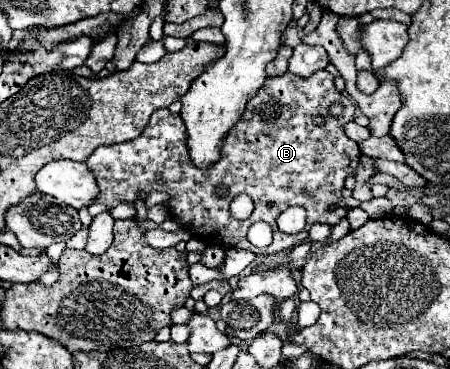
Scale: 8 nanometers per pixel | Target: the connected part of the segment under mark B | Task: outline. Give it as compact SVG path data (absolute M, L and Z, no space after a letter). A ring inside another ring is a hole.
M287 70L281 76L267 78L251 102L247 102L243 118L239 118L227 132L227 138L223 138L219 162L207 170L199 170L189 160L183 120L167 108L159 108L151 114L151 120L139 138L101 146L85 164L95 174L99 186L95 202L115 208L117 204L139 200L143 192L167 192L169 202L165 206L169 208L171 218L205 246L241 248L267 256L303 242L313 222L337 224L347 216L349 208L337 204L343 200L341 190L345 178L355 174L361 158L357 142L349 140L343 132L345 122L351 122L353 114L355 104L335 88L333 74L317 70L311 78L295 78L295 74ZM331 102L343 104L339 120L329 116ZM315 116L321 116L325 124L315 124ZM221 186L227 190L223 196L219 194ZM237 192L247 192L255 202L255 210L247 220L235 220L229 214L229 202ZM303 192L309 192L311 198L305 198ZM269 202L273 202L271 208L267 206ZM289 206L303 206L307 210L307 224L299 234L285 234L277 228L277 216ZM259 220L267 222L273 230L273 242L267 248L257 248L247 240L247 230Z

